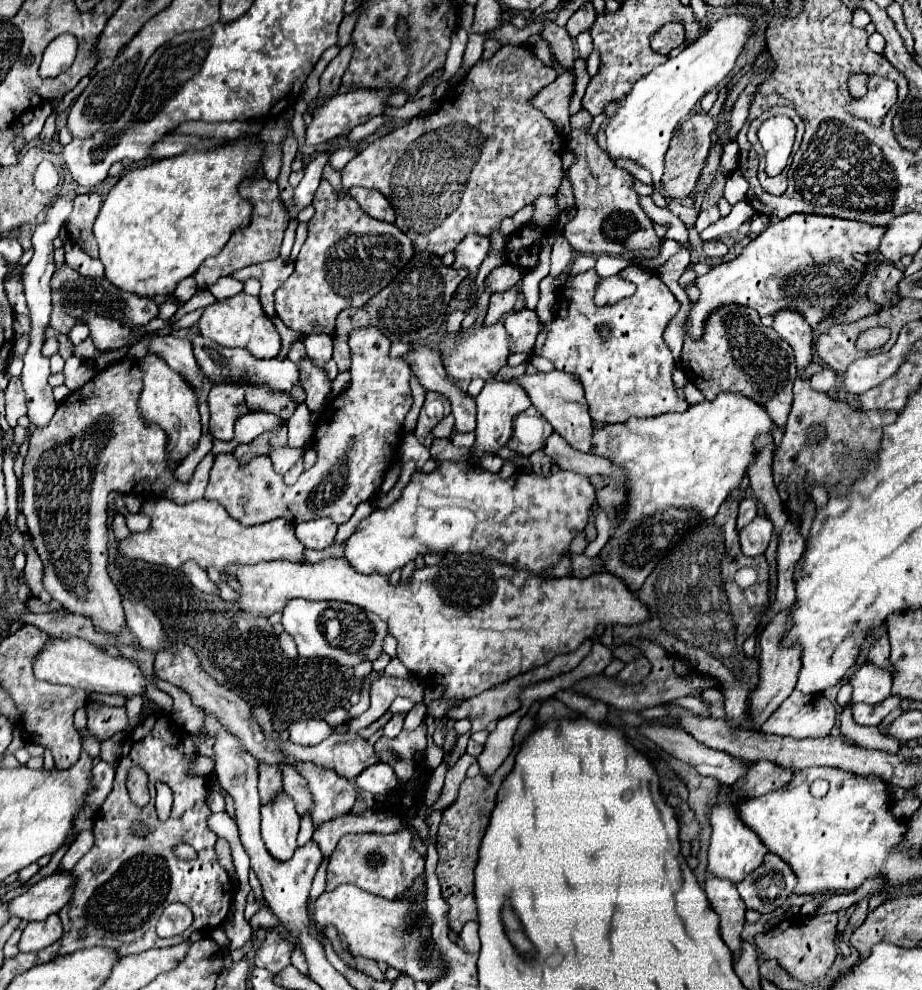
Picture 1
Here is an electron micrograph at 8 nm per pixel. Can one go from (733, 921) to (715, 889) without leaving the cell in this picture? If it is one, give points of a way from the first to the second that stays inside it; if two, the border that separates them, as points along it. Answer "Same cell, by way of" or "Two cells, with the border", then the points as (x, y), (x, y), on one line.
Same cell, by way of (722, 907)

